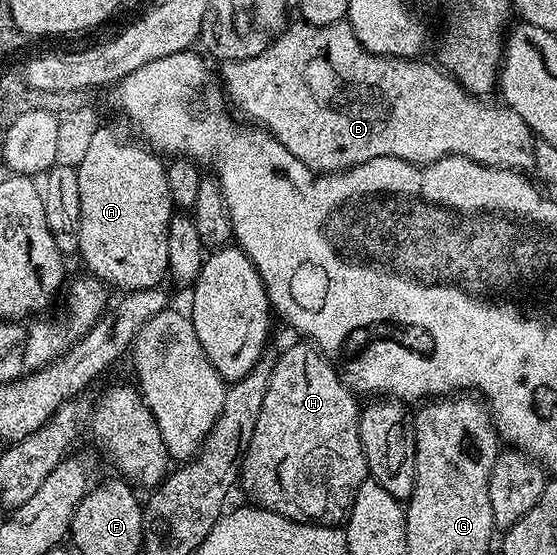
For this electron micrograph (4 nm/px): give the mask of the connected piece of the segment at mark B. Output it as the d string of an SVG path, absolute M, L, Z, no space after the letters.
M302 19L296 22L296 25L295 22L288 24L261 55L222 62L221 88L228 102L234 108L236 105L248 122L272 133L289 155L301 159L301 163L316 173L342 173L344 169L378 157L396 157L414 165L427 165L452 155L468 157L483 165L497 165L501 169L534 170L537 141L517 111L498 104L486 105L486 100L468 93L438 64L371 53L360 43L346 20L328 25L310 25Z

